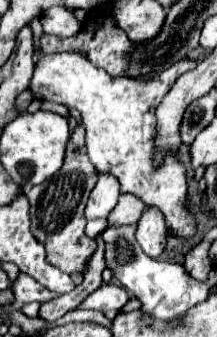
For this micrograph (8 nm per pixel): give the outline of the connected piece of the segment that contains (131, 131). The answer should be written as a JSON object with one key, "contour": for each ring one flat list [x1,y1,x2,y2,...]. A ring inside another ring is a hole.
{"contour":[[76,52,46,54,38,60,30,90,44,100,76,108,86,126,86,148,90,162,100,174,112,174,122,186,122,194,136,194,146,208,156,206,168,224,168,232,178,238,196,234,196,218,188,210,188,178,176,152,164,154,160,162,154,160,156,138,156,108,176,78,196,68,194,60,180,60,152,80,116,78,96,68,86,56]]}

